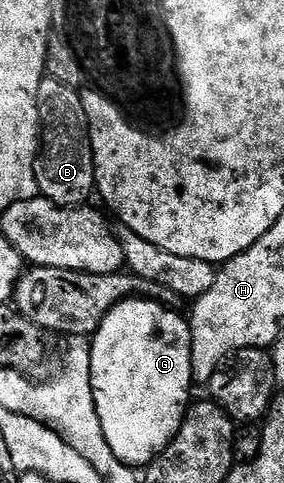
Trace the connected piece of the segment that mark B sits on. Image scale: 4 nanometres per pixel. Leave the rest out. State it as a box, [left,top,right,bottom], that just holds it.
[35,78,97,208]

